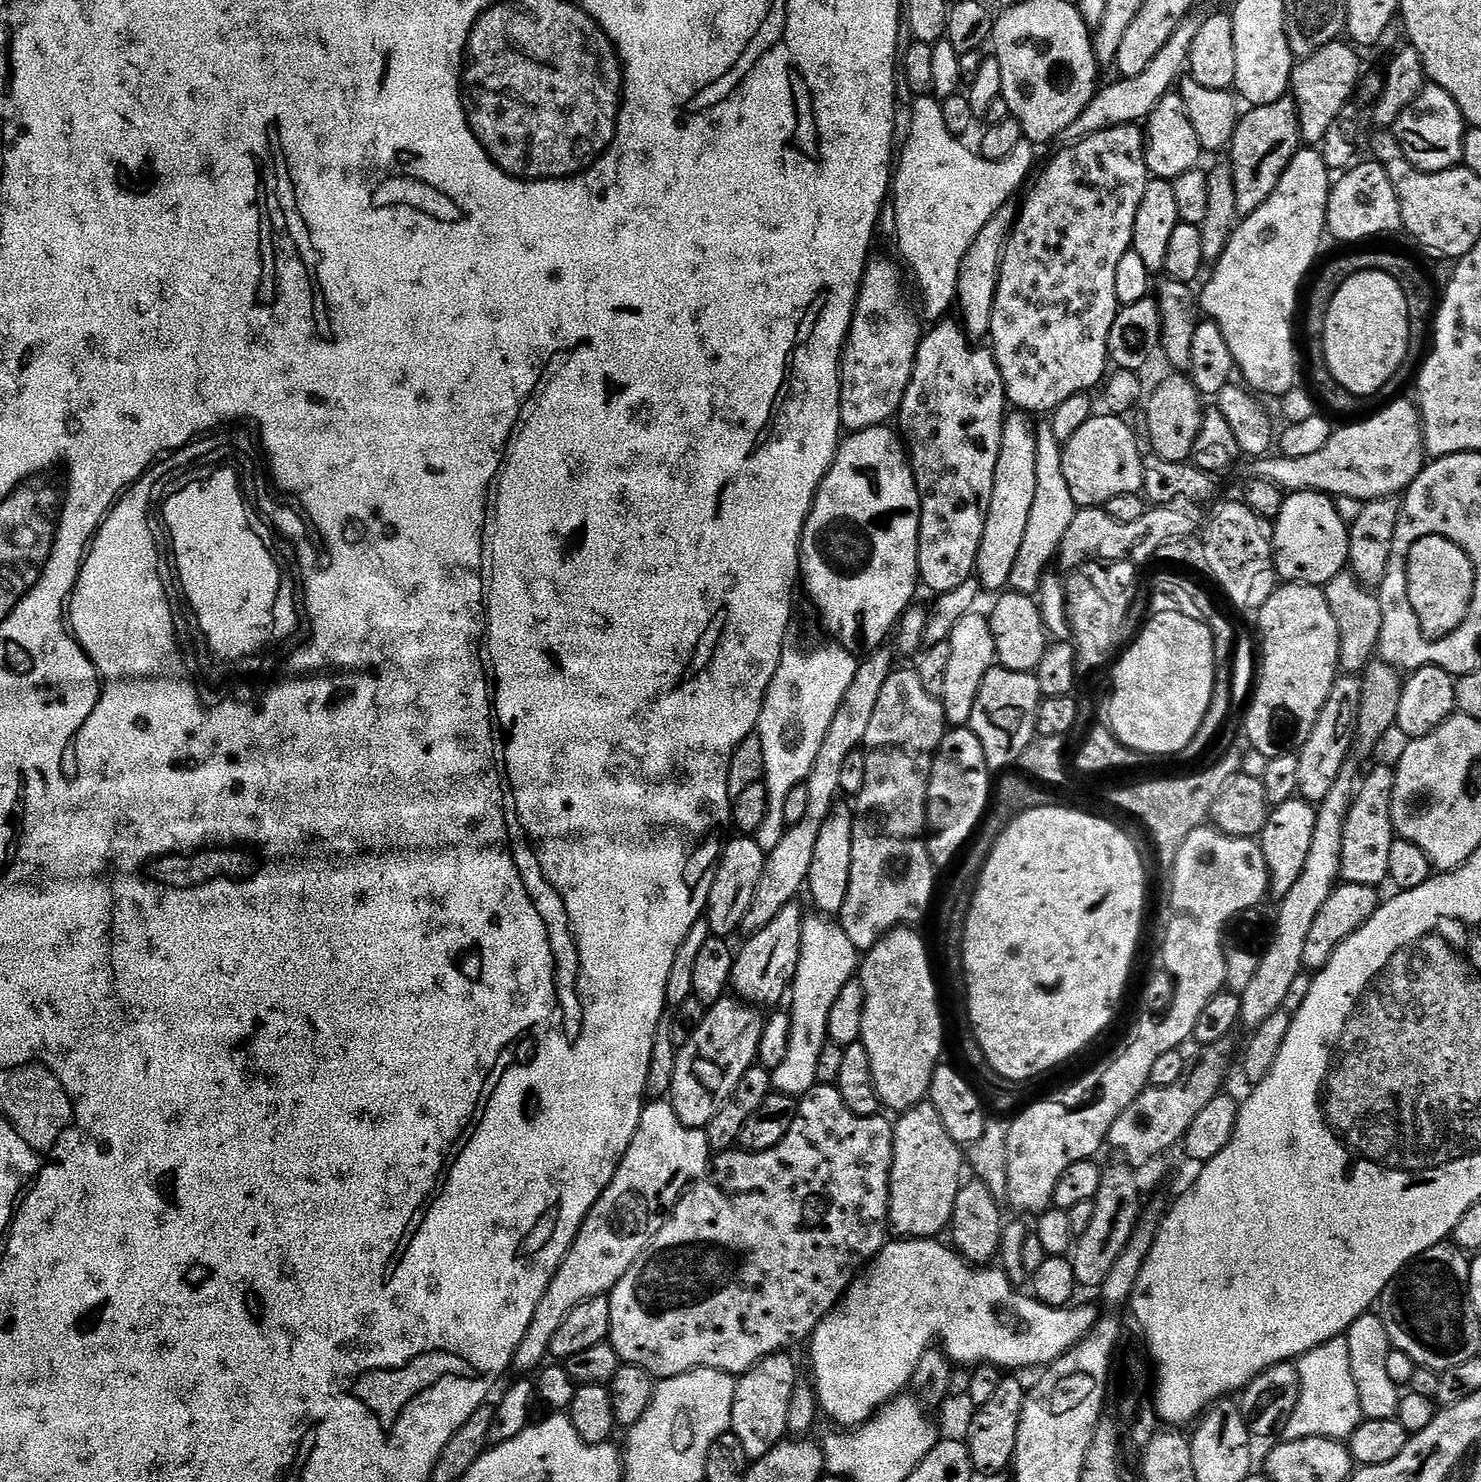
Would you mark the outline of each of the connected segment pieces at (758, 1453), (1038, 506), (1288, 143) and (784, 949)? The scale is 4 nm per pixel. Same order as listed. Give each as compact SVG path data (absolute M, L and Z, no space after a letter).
M788 1354L768 1356L736 1380L730 1430L740 1439L749 1458L765 1456L771 1448L785 1439L790 1402L797 1383L796 1364Z
M1052 428L1035 429L1036 433L1036 473L1038 474L1038 490L1034 494L1034 506L1030 510L1030 522L1026 526L1026 538L1022 538L1022 548L1018 550L1018 558L1014 562L1014 570L1012 571L1012 579L1010 588L1013 592L1023 592L1025 594L1035 593L1036 587L1041 587L1042 577L1049 567L1048 564L1053 563L1054 557L1059 553L1060 543L1066 534L1066 530L1070 530L1070 522L1074 522L1077 514L1076 503L1070 494L1070 486L1066 482L1066 478L1062 474L1062 451L1061 441L1056 441L1056 432Z
M1285 98L1269 104L1258 104L1247 109L1249 112L1236 121L1236 133L1232 136L1230 167L1236 191L1236 215L1243 218L1249 216L1258 206L1274 194L1274 190L1283 177L1291 160L1301 151L1300 115L1301 109L1297 101Z
M799 903L788 904L769 925L762 930L751 933L748 941L741 946L740 952L735 953L732 962L732 974L730 981L731 991L743 1003L749 1006L761 1006L760 1004L776 1004L780 999L789 995L792 982L796 978L798 962L800 961L800 943L802 942L802 926L804 925L805 913L800 913Z

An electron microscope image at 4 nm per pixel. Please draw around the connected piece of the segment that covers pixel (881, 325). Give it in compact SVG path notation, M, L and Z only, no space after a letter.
M869 259L868 265L864 268L864 277L860 283L860 292L856 295L856 308L852 312L852 325L848 328L848 338L844 345L844 355L840 361L840 423L849 433L860 432L864 428L878 428L887 425L889 423L888 419L891 416L893 419L899 413L900 403L908 389L908 383L912 380L912 371L916 365L916 351L922 339L922 327L920 328L915 314L908 309L908 304L904 301L904 276L906 280L906 272L899 263L897 264L892 260Z

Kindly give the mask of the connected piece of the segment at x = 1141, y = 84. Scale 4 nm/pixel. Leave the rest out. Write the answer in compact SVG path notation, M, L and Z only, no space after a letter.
M1199 15L1187 16L1178 26L1178 30L1174 30L1174 34L1168 39L1166 46L1162 46L1162 50L1158 50L1158 54L1154 54L1154 62L1150 62L1150 66L1146 66L1146 70L1142 70L1142 74L1116 78L1113 84L1108 84L1105 88L1103 85L1097 91L1096 97L1088 103L1086 110L1082 110L1082 114L1078 114L1075 122L1064 132L1063 139L1075 142L1107 128L1120 128L1123 124L1147 121L1150 113L1158 106L1160 99L1173 91L1174 85L1188 68L1190 46L1194 46L1194 37L1198 35L1200 21Z

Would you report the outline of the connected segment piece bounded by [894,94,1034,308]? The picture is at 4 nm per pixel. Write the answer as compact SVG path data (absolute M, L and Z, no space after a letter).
M918 96L915 97L914 103L916 105L912 108L912 125L908 128L908 141L904 144L904 153L901 156L899 153L898 163L894 168L896 240L900 243L900 252L905 260L903 263L911 279L912 276L916 279L916 284L924 295L925 306L948 308L951 304L953 307L956 300L960 267L974 238L978 238L978 230L982 230L982 226L986 226L986 222L994 218L994 214L1003 204L1013 199L1012 195L1015 194L1016 188L1025 187L1029 179L1028 171L1032 168L1034 145L1031 140L1021 138L1004 159L987 159L976 152L972 153L964 145L963 139L952 136L950 130L946 130L944 109L936 96Z

